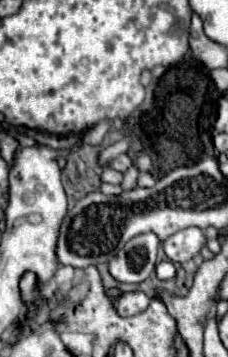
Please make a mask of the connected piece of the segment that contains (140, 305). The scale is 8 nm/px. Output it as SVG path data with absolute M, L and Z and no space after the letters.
M127 291L121 295L121 299L117 301L117 313L121 317L129 317L129 315L137 315L141 311L145 311L149 305L149 297L143 291Z

